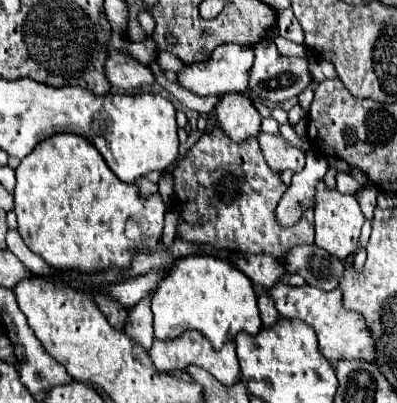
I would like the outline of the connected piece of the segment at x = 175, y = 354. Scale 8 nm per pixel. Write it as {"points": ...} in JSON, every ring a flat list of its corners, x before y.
{"points":[[187,333,181,335,179,339,175,339,175,343,159,343,155,341,155,347,151,347,149,357,153,361,153,365,157,367,157,371,161,373,171,373,171,371,187,371,189,365,197,365,205,371,209,371,219,383,223,385,231,385,237,383,241,379,241,371,239,371,239,361,237,361,237,353,235,353,235,341,225,343,223,349,215,351,207,339,203,339,203,335,199,333]]}

